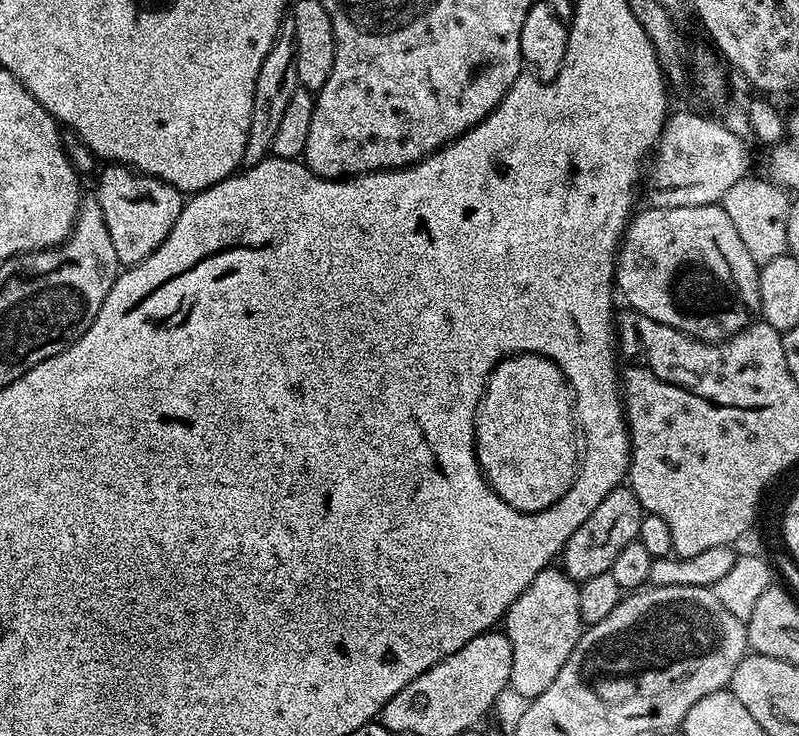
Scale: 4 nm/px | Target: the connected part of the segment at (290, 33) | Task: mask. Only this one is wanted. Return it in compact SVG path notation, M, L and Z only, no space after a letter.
M288 14L280 23L278 34L270 46L270 54L262 58L262 70L258 70L258 82L254 86L254 110L250 114L248 149L244 151L244 164L251 166L271 153L274 133L278 130L282 110L290 102L290 94L297 90L296 83L296 31L294 18Z

